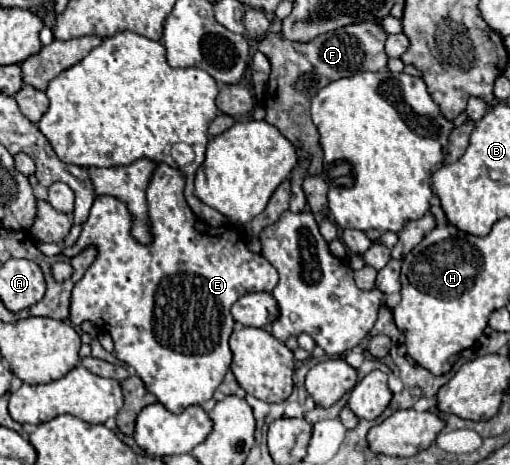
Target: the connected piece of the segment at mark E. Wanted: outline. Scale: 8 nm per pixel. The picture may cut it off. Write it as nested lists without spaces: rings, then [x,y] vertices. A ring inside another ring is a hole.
[[[165,163],[155,167],[147,187],[149,217],[153,221],[151,245],[139,245],[133,241],[129,233],[131,213],[115,197],[101,195],[95,197],[77,243],[73,247],[65,247],[63,251],[65,257],[75,257],[89,245],[97,247],[95,261],[83,279],[73,287],[69,307],[71,323],[81,325],[83,321],[93,321],[99,329],[105,329],[115,341],[115,357],[133,367],[147,391],[153,393],[171,413],[181,413],[191,405],[209,401],[229,371],[231,349],[227,341],[235,323],[229,311],[231,305],[245,293],[271,293],[273,285],[277,285],[277,271],[269,265],[269,261],[265,261],[263,255],[251,253],[229,225],[203,225],[187,205],[183,189],[185,177],[179,169]]]

